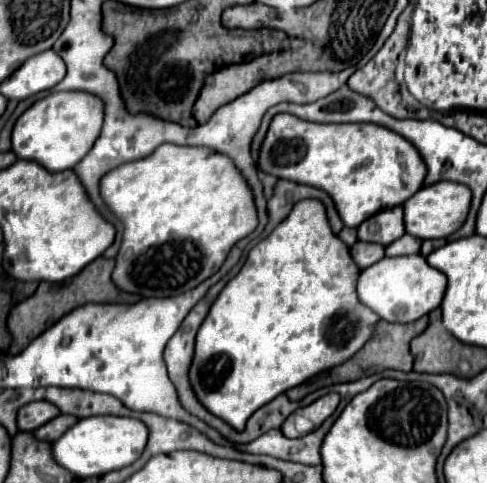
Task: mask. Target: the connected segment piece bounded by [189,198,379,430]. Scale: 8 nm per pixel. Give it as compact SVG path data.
M307 198L303 202L297 202L295 208L291 210L291 214L265 238L261 240L247 256L243 268L239 270L239 274L221 290L221 294L217 296L215 304L211 306L205 322L201 324L199 332L197 332L197 344L195 344L195 358L193 358L193 364L191 364L191 370L189 370L189 380L191 380L191 386L199 398L199 402L203 402L203 406L223 418L225 422L229 422L235 430L243 430L245 428L245 422L249 420L249 416L259 410L261 406L265 406L269 400L273 400L275 396L287 392L289 388L293 386L299 386L303 384L305 380L309 380L311 376L323 372L323 370L329 370L333 366L339 366L343 362L347 362L355 352L359 352L365 342L371 338L377 322L379 322L379 316L375 316L375 312L371 312L371 308L367 308L361 300L357 300L357 292L355 292L355 284L357 284L357 278L359 278L359 266L351 260L351 254L349 254L349 246L343 244L343 240L339 236L333 234L331 226L329 226L329 220L327 220L327 212L325 212L325 206L321 200L313 200L313 198Z

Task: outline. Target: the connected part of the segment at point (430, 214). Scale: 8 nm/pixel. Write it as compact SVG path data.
M437 182L431 186L423 186L417 194L413 194L405 204L405 230L411 236L421 240L427 238L447 238L457 232L467 220L471 206L471 190L459 182Z

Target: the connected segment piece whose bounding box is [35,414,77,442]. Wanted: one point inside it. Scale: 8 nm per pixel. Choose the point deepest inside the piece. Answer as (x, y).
(52, 430)

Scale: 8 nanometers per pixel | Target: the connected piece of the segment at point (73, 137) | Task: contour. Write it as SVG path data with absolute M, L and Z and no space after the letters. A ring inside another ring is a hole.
M51 92L29 106L13 128L13 152L21 160L35 160L51 172L75 168L93 148L103 126L103 102L89 92Z

